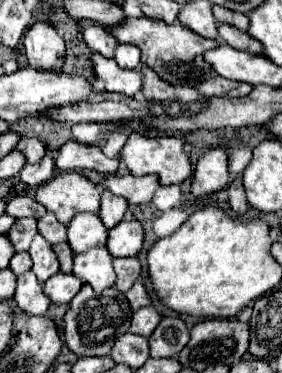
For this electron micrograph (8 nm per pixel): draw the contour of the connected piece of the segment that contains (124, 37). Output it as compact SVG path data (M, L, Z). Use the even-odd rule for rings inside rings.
M124 18L116 26L106 26L106 30L116 38L116 42L138 46L142 50L142 64L152 68L158 76L162 76L162 80L168 80L168 84L192 86L196 84L196 80L206 80L216 76L216 72L212 72L212 68L204 64L204 56L202 56L202 52L214 48L216 42L196 36L180 22L166 26L164 22L156 22L148 18Z

